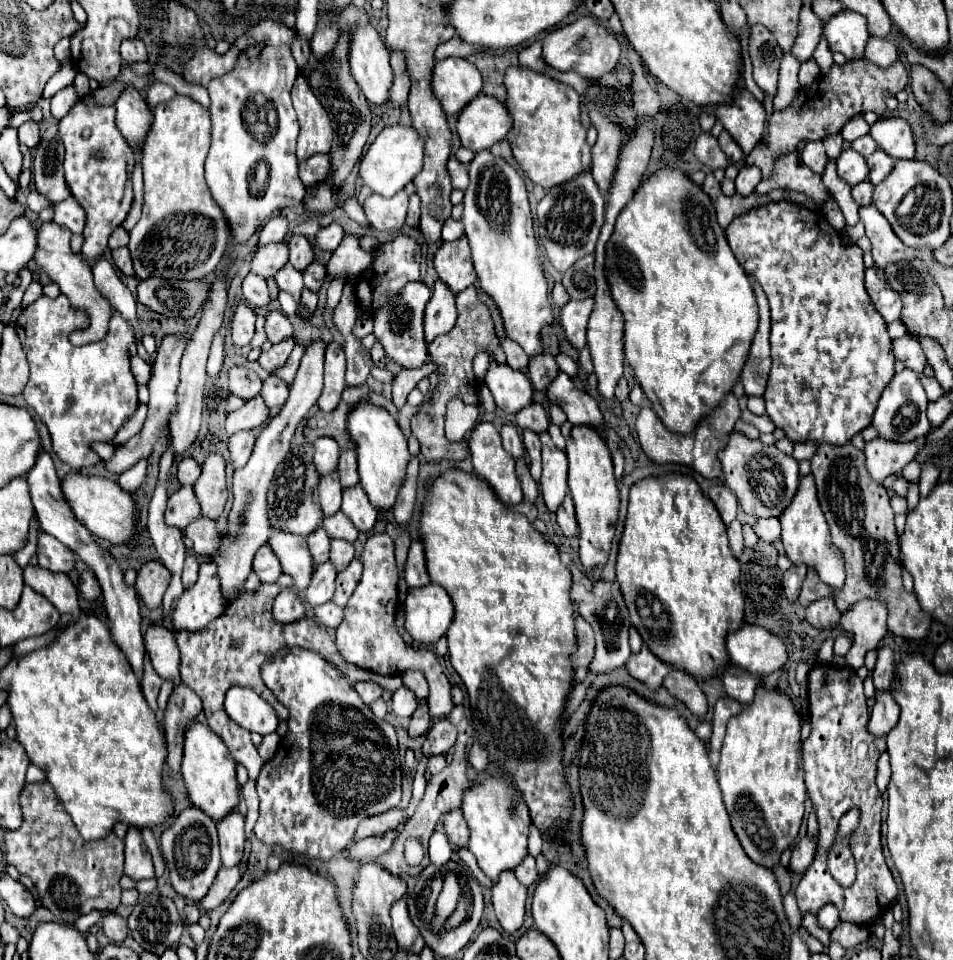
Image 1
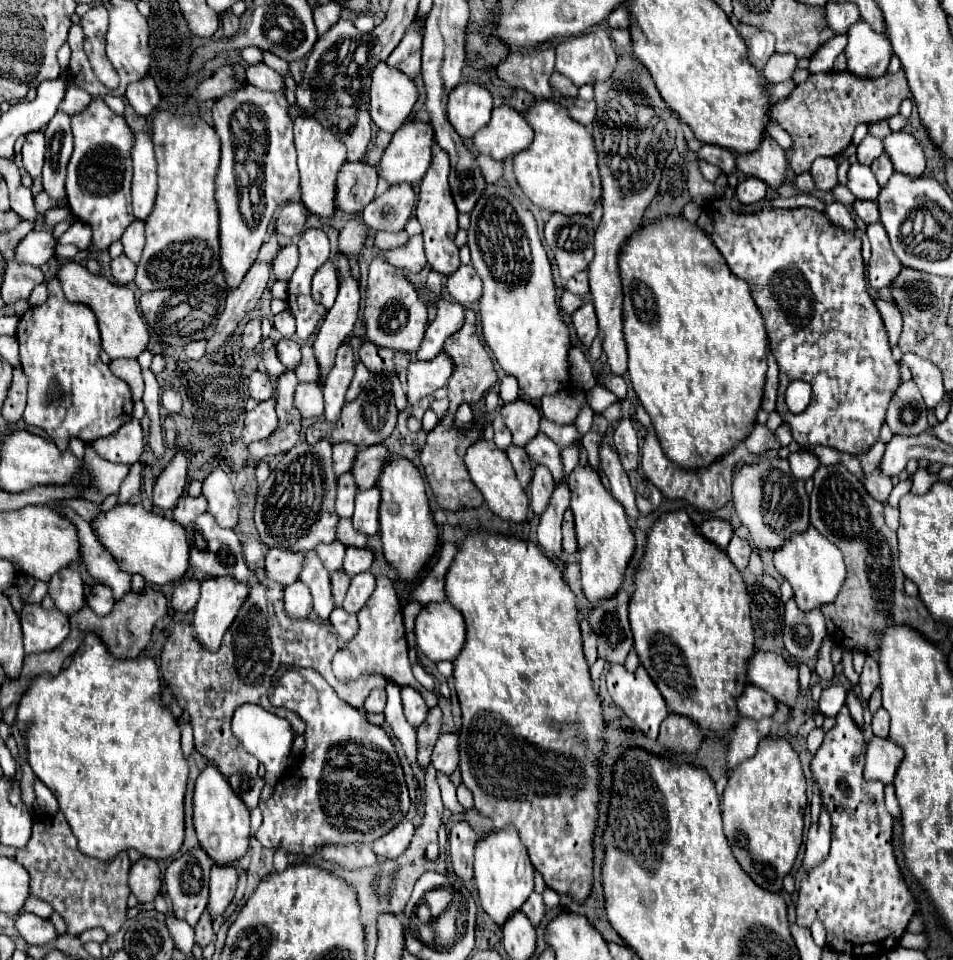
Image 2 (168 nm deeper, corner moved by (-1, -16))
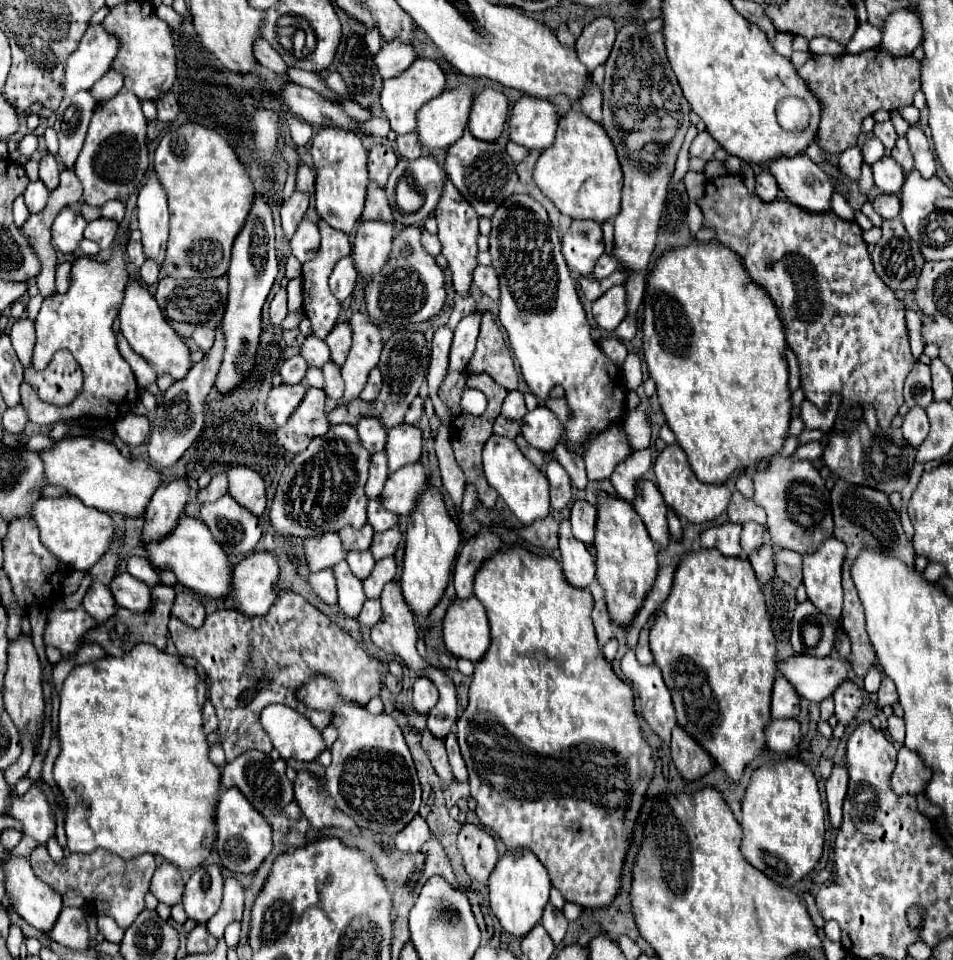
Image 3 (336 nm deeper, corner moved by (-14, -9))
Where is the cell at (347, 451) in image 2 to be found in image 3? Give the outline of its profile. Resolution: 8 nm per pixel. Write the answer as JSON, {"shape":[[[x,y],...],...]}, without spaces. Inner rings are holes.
{"shape":[[[369,417],[359,421],[357,425],[357,435],[361,445],[371,453],[381,453],[385,449],[385,441],[387,441],[387,431],[379,425],[379,421],[371,421]]]}

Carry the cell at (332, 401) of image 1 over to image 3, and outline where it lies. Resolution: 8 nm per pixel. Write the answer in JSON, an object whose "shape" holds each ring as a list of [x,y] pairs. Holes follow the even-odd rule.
{"shape":[[[353,313],[349,325],[353,331],[353,345],[341,367],[345,383],[343,403],[351,403],[359,397],[359,393],[365,387],[369,371],[379,363],[379,353],[383,349],[379,329],[367,315]]]}

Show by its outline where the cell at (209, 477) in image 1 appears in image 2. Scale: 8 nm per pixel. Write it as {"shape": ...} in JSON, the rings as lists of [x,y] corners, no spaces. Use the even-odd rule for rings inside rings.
{"shape":[[[212,470],[204,480],[202,494],[208,500],[208,512],[216,518],[218,526],[234,528],[238,524],[238,496],[226,472]]]}

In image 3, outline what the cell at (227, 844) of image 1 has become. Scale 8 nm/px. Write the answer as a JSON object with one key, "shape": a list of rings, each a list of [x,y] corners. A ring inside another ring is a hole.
{"shape":[[[227,877],[225,887],[223,887],[223,903],[221,903],[219,911],[207,921],[207,931],[211,931],[213,937],[221,939],[223,931],[229,923],[241,921],[241,917],[243,917],[243,897],[245,897],[243,885],[235,877]]]}

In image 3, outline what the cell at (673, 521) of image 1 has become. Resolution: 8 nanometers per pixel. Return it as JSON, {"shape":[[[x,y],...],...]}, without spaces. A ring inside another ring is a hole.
{"shape":[[[697,549],[695,553],[685,553],[683,559],[679,561],[677,569],[675,569],[675,577],[673,577],[673,585],[671,585],[671,593],[669,597],[661,603],[661,607],[657,609],[655,617],[653,617],[653,627],[649,633],[649,645],[651,645],[651,653],[655,657],[655,665],[661,669],[665,685],[671,691],[673,697],[673,707],[677,713],[677,721],[679,725],[691,735],[695,737],[705,749],[707,753],[711,753],[711,757],[715,759],[715,763],[719,767],[725,769],[725,773],[733,779],[739,781],[741,773],[745,769],[745,765],[749,765],[755,755],[765,747],[763,745],[763,725],[767,725],[767,721],[771,719],[769,713],[769,703],[771,703],[771,685],[775,679],[775,661],[777,661],[777,653],[775,653],[775,635],[771,631],[771,623],[767,617],[767,609],[765,609],[765,597],[761,593],[759,581],[751,569],[751,563],[747,559],[741,557],[723,557],[717,549]]]}

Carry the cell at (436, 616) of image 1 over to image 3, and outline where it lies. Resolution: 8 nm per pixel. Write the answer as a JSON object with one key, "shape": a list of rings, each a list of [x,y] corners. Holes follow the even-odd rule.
{"shape":[[[453,599],[443,617],[443,641],[453,657],[479,661],[489,649],[489,623],[479,599]]]}

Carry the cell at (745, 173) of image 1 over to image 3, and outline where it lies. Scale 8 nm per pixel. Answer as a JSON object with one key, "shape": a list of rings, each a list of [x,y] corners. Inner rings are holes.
{"shape":[[[763,171],[755,177],[755,193],[763,199],[763,201],[773,201],[779,195],[779,187],[777,181],[773,179],[773,175],[769,171]]]}

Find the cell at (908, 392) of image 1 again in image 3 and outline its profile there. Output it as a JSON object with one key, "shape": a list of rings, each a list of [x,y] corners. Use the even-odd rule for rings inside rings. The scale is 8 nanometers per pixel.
{"shape":[[[917,363],[905,381],[905,405],[909,409],[911,407],[927,409],[931,403],[933,403],[933,389],[929,367]]]}

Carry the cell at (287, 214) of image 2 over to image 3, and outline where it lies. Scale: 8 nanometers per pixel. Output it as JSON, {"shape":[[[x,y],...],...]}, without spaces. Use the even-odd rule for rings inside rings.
{"shape":[[[303,165],[297,169],[297,189],[303,195],[309,195],[309,197],[315,195],[315,175],[313,175],[311,167]]]}

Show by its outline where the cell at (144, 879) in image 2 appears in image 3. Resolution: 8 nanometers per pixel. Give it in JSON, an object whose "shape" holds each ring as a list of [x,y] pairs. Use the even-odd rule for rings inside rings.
{"shape":[[[163,861],[157,869],[155,869],[155,875],[151,879],[151,893],[167,903],[169,907],[179,903],[181,901],[181,895],[183,895],[183,879],[179,875],[179,869],[167,861]]]}

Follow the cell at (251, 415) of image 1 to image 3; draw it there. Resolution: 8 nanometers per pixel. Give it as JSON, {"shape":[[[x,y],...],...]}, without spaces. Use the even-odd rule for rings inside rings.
{"shape":[[[277,385],[271,389],[269,397],[267,397],[267,411],[273,417],[273,423],[277,427],[285,425],[285,421],[289,419],[289,415],[297,409],[299,401],[303,399],[307,387],[299,385]]]}

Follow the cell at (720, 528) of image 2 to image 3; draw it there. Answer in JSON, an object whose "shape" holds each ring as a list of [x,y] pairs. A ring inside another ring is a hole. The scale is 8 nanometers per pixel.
{"shape":[[[723,523],[717,527],[711,527],[701,533],[701,545],[711,549],[717,547],[725,557],[741,557],[741,545],[739,545],[739,523]]]}

